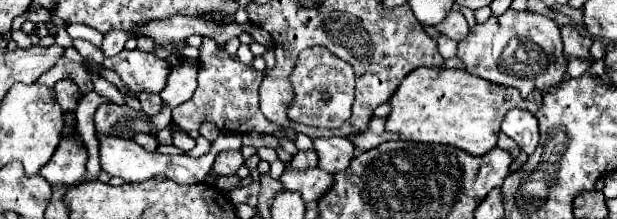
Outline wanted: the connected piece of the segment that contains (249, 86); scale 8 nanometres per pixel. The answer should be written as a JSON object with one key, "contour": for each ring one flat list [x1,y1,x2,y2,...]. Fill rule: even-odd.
{"contour":[[204,38,200,48,200,66,198,66,198,88,194,96,172,110,172,122,182,130,198,130,204,122,214,124,218,130,238,132,238,134,274,134,280,130,278,124,272,124,258,108,258,88,264,74,256,72,252,66,238,62,236,56,228,56,220,46]]}

